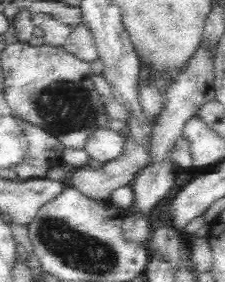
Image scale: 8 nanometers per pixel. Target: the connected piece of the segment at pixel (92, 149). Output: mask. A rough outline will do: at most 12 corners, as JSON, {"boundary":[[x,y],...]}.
{"boundary":[[100,129],[86,141],[98,163],[122,155],[126,137]]}

